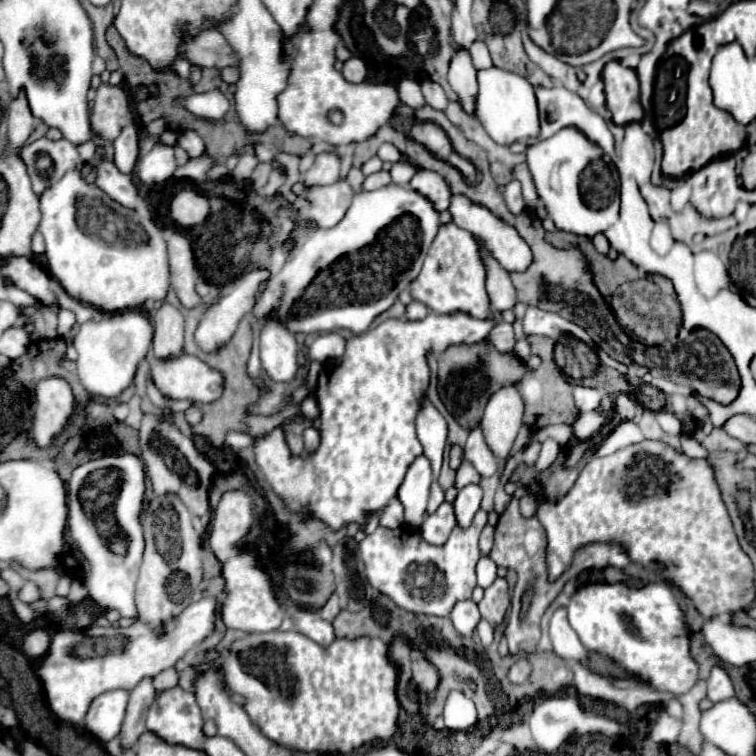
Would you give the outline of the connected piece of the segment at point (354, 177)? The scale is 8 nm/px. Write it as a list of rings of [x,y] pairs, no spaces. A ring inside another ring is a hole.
[[[351,167],[351,171],[349,171],[349,175],[347,175],[347,183],[353,187],[353,191],[355,193],[359,193],[361,191],[361,185],[363,185],[363,173],[361,173],[361,169],[357,169],[357,167]]]

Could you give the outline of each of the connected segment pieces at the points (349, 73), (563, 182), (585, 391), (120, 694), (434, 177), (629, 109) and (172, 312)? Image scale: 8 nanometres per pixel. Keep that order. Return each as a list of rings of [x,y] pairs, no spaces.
[[[351,57],[351,59],[345,61],[343,77],[349,83],[361,83],[361,81],[365,81],[365,75],[367,75],[367,67],[365,67],[365,63],[359,57]]]
[[[561,129],[553,137],[531,145],[527,151],[527,165],[537,193],[557,229],[593,237],[605,233],[619,219],[619,189],[603,161],[603,151],[589,143],[577,129]]]
[[[583,385],[575,387],[573,397],[575,397],[575,405],[577,405],[579,411],[593,411],[599,405],[599,399],[601,399],[601,395],[599,395],[597,389],[583,387]]]
[[[107,691],[93,699],[89,713],[85,717],[85,729],[97,735],[103,743],[115,739],[119,735],[125,709],[129,701],[129,691]]]
[[[419,169],[411,179],[411,187],[417,189],[425,199],[429,199],[437,211],[445,211],[449,207],[451,191],[445,185],[447,183],[441,179],[441,175],[427,169]]]
[[[609,61],[603,67],[603,85],[607,107],[613,113],[615,125],[641,121],[643,109],[639,103],[639,81],[633,69],[621,67],[619,61]]]
[[[165,303],[153,317],[153,353],[155,359],[175,359],[183,353],[183,315],[177,307]]]

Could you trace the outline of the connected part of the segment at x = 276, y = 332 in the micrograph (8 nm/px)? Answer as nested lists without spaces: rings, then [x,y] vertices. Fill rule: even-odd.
[[[267,319],[259,337],[261,365],[273,381],[293,381],[299,369],[295,335],[285,329],[277,319]]]

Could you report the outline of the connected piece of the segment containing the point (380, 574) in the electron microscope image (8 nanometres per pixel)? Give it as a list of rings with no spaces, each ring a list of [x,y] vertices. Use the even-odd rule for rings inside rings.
[[[479,511],[469,529],[455,527],[449,541],[441,547],[429,545],[415,527],[377,527],[359,543],[359,553],[365,563],[365,579],[405,611],[449,617],[449,611],[455,607],[455,603],[471,599],[471,593],[477,585],[475,565],[481,557],[477,541],[485,525],[487,513]]]

